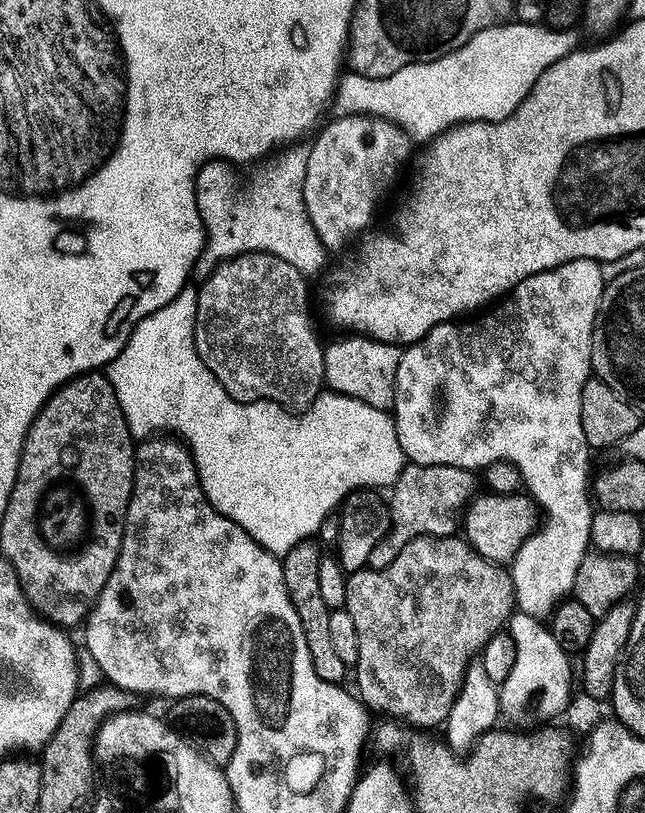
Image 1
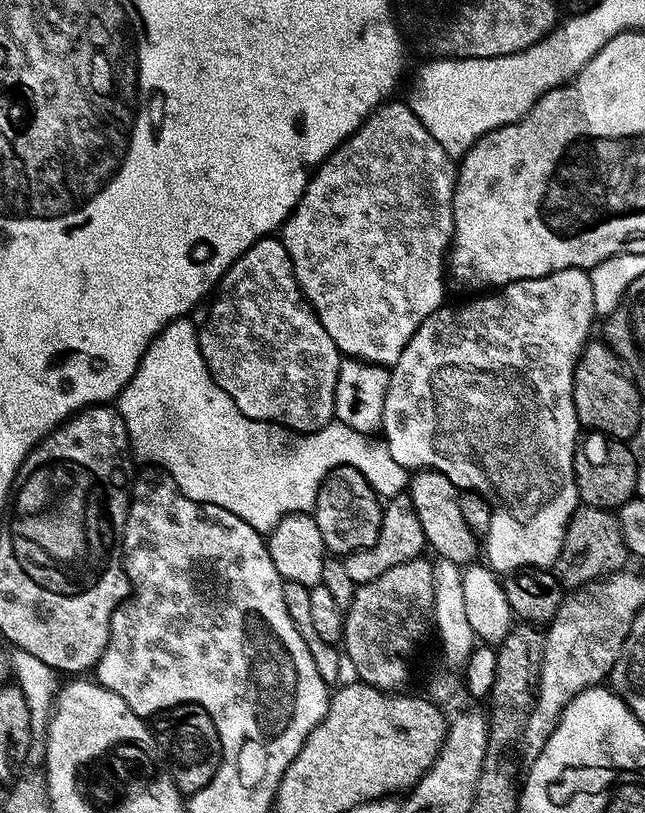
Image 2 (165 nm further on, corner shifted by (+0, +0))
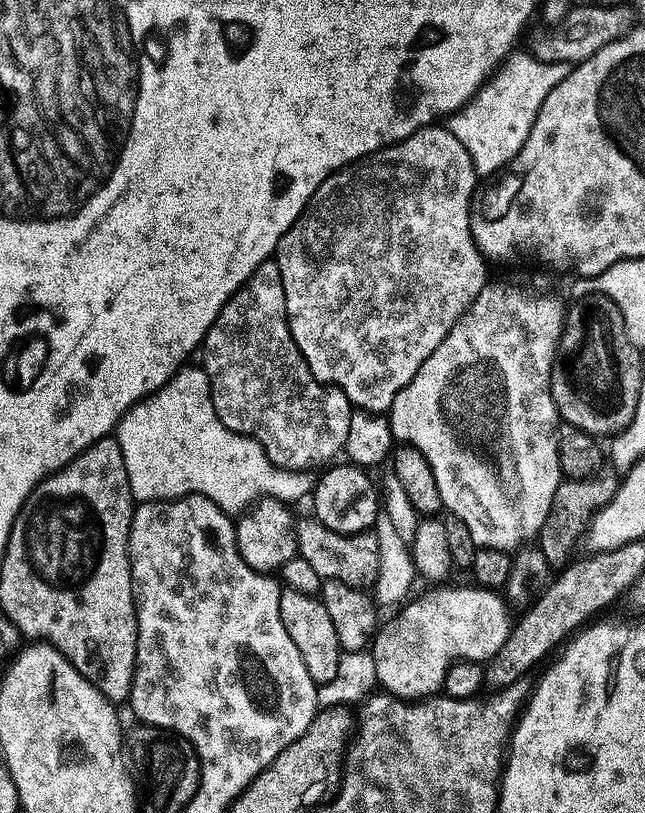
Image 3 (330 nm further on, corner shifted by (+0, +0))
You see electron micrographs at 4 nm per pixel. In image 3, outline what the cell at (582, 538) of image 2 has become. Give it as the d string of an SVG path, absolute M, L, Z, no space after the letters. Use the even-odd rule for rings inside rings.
M602 466L594 475L581 480L565 479L561 482L554 494L554 502L550 502L550 514L546 514L546 522L542 522L542 530L538 537L538 547L542 554L546 554L549 564L560 566L569 559L568 551L576 543L581 543L592 517L614 498L617 485L618 473L611 466Z

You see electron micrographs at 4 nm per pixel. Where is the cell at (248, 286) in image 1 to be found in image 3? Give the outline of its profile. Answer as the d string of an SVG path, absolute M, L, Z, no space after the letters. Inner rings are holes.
M275 259L262 262L262 266L258 266L258 270L254 270L247 282L228 299L226 306L222 306L218 318L214 318L204 336L203 352L202 367L208 376L212 405L222 426L259 442L269 462L276 468L285 468L288 472L319 469L344 452L352 414L345 407L346 401L339 392L329 390L319 380L313 379L290 334L282 274Z

